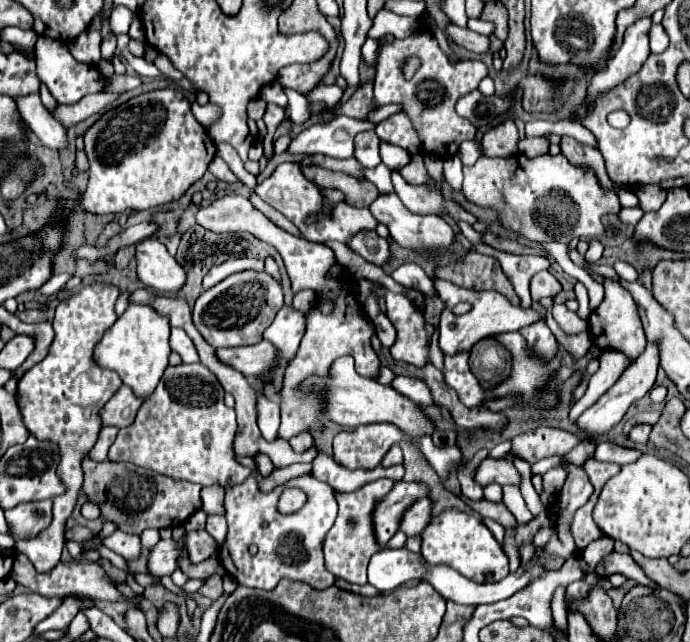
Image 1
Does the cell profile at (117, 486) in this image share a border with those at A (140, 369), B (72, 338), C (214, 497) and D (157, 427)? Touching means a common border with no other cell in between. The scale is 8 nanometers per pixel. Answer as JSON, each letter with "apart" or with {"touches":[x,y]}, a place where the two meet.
{"A":"apart","B":{"touches":[82,470]},"C":{"touches":[201,497]},"D":{"touches":[156,471]}}

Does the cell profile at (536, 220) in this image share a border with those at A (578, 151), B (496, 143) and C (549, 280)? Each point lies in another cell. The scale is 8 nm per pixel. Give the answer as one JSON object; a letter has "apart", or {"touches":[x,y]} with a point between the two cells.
{"A":{"touches":[586,170]},"B":{"touches":[499,158]},"C":"apart"}

